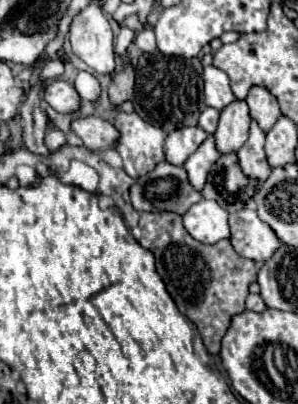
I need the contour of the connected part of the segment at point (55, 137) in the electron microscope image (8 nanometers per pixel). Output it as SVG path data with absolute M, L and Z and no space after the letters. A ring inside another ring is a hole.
M53 129L53 131L47 131L47 135L45 135L45 145L47 145L49 151L61 147L65 141L67 141L65 135L63 135L61 131L55 131L55 129Z

